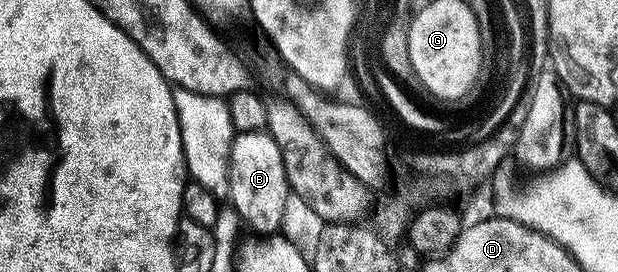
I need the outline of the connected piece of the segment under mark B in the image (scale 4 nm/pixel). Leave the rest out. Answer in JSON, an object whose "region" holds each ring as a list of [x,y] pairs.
{"region":[[[239,131],[233,136],[231,153],[229,154],[229,194],[228,202],[237,210],[238,220],[245,223],[253,231],[258,231],[261,237],[268,237],[282,230],[287,209],[287,197],[291,190],[284,171],[283,157],[280,145],[265,131]]]}

